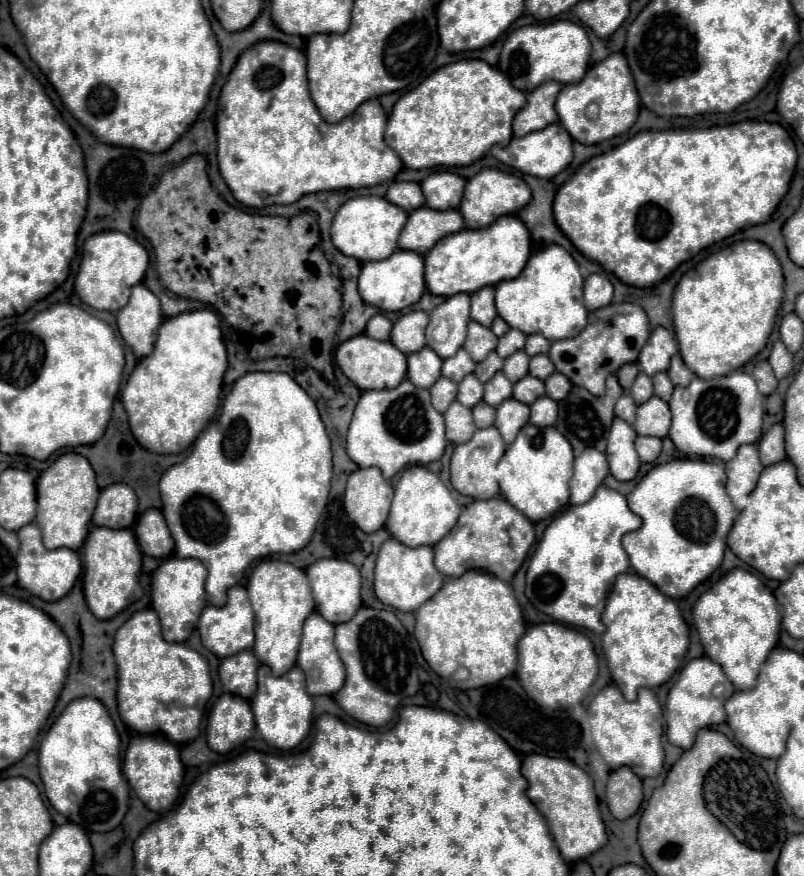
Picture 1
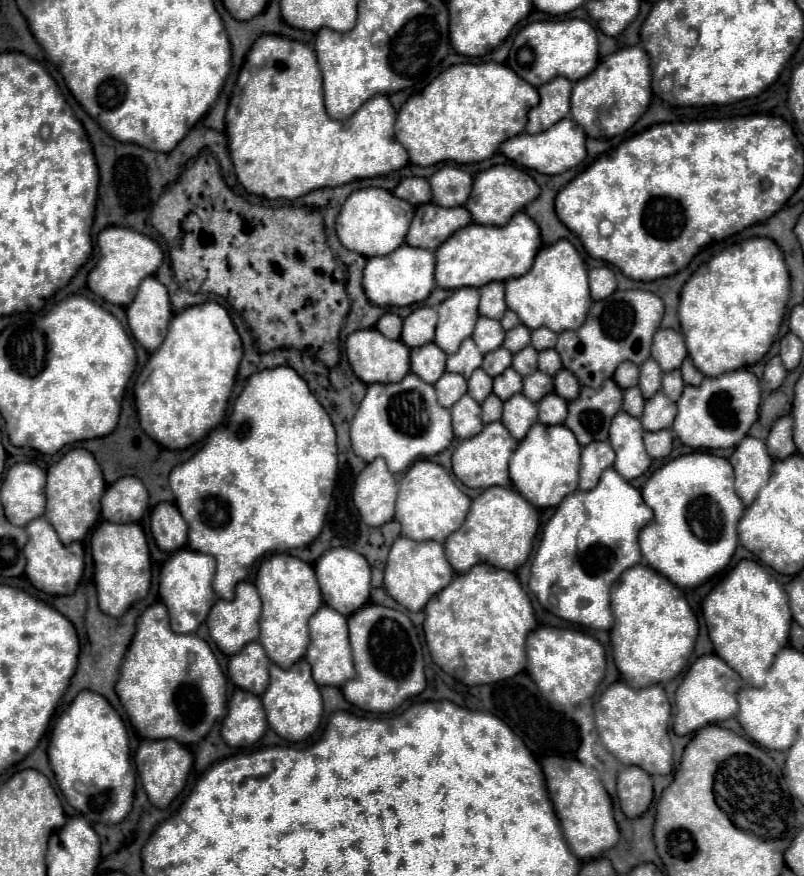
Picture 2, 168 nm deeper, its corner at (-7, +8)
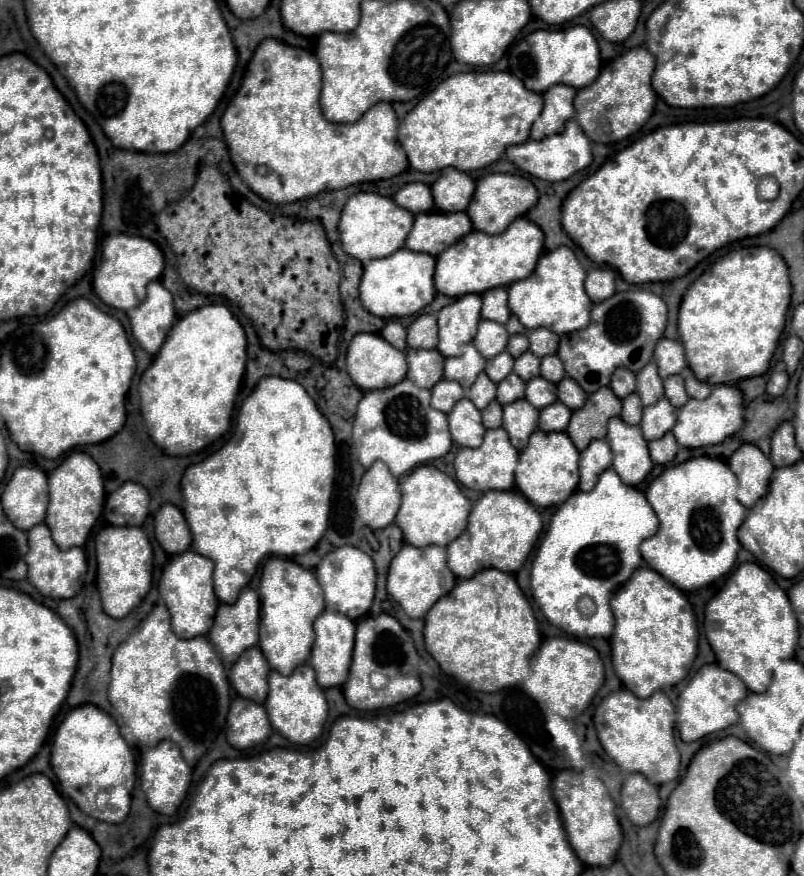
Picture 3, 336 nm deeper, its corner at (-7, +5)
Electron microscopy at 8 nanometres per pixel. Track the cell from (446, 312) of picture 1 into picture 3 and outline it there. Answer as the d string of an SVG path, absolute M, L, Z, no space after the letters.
M466 294L464 298L458 298L454 304L444 306L438 312L440 354L444 356L462 354L460 348L472 342L472 338L476 336L476 328L480 322L480 306L482 298L478 294Z

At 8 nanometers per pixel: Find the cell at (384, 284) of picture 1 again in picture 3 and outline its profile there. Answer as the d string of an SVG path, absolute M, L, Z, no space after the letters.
M408 248L396 250L396 254L366 264L360 282L362 306L380 318L402 318L412 316L434 300L436 288L432 282L436 258L430 254L416 254Z

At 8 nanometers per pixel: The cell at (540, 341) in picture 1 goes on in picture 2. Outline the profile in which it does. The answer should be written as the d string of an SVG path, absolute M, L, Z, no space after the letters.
M540 327L540 329L534 329L532 331L532 347L536 347L536 351L542 351L542 349L550 349L556 345L556 339L558 339L558 333L546 329L546 327Z

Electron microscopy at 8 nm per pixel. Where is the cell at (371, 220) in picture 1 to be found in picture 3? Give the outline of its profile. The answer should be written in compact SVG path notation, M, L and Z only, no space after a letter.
M358 192L348 198L342 216L340 216L340 240L344 246L344 252L358 258L360 262L386 258L388 254L394 254L404 246L404 240L412 228L414 216L412 212L396 206L392 198L372 194L372 192Z

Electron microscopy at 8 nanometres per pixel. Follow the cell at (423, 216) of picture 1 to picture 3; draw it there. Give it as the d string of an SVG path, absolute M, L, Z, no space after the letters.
M466 212L418 214L406 238L406 248L438 256L442 250L446 250L452 242L458 242L470 230L472 222Z

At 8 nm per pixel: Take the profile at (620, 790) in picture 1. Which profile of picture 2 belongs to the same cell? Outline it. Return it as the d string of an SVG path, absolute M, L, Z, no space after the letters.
M624 767L618 773L618 799L626 817L642 815L652 803L652 777L640 767Z

